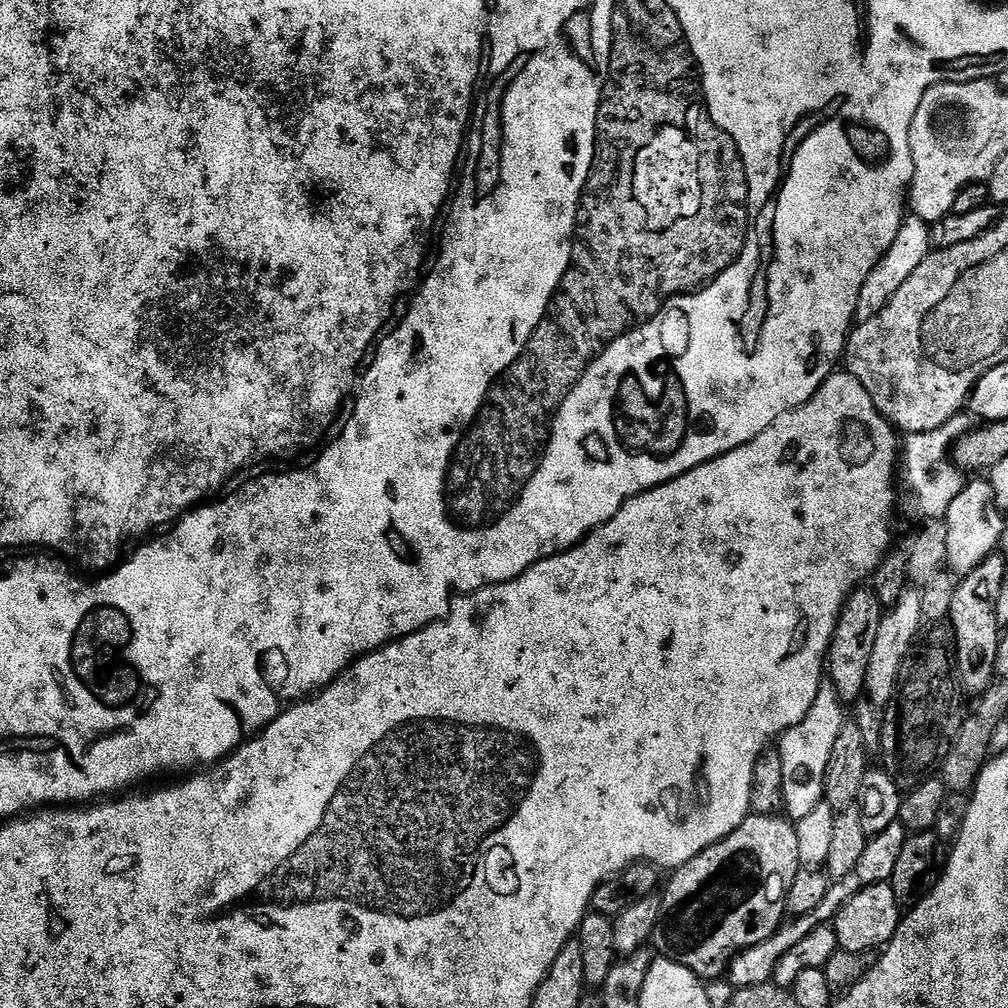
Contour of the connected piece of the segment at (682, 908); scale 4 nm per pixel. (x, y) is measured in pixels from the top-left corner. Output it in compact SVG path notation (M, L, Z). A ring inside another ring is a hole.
M749 814L738 830L671 873L672 881L662 892L660 921L654 937L655 951L665 960L686 966L686 970L705 982L719 981L739 952L758 946L758 942L766 942L770 934L779 930L786 919L790 886L794 886L794 878L801 870L795 823L780 814Z

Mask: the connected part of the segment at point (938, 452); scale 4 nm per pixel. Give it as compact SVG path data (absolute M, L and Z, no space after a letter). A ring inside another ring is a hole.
M961 414L950 418L950 422L938 426L938 430L933 432L911 432L905 435L900 455L900 478L903 487L905 484L914 496L914 508L921 519L944 518L951 503L964 489L965 475L951 459L946 458L946 453L973 427L973 417Z

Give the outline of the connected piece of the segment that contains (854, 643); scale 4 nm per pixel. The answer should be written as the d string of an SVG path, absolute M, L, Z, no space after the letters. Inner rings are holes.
M862 586L851 593L844 601L839 620L828 648L826 670L830 686L838 694L842 704L853 705L865 693L866 669L870 666L871 651L874 650L875 638L881 626L884 607L879 602L873 589Z

